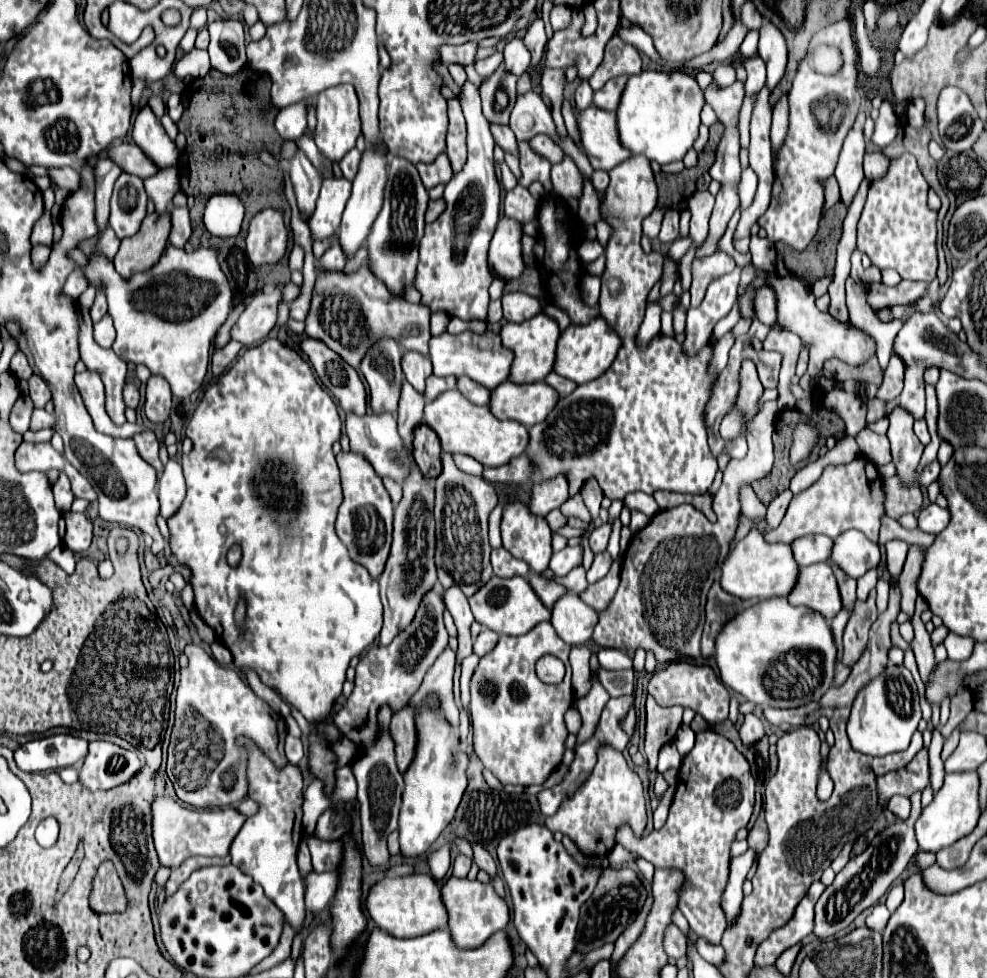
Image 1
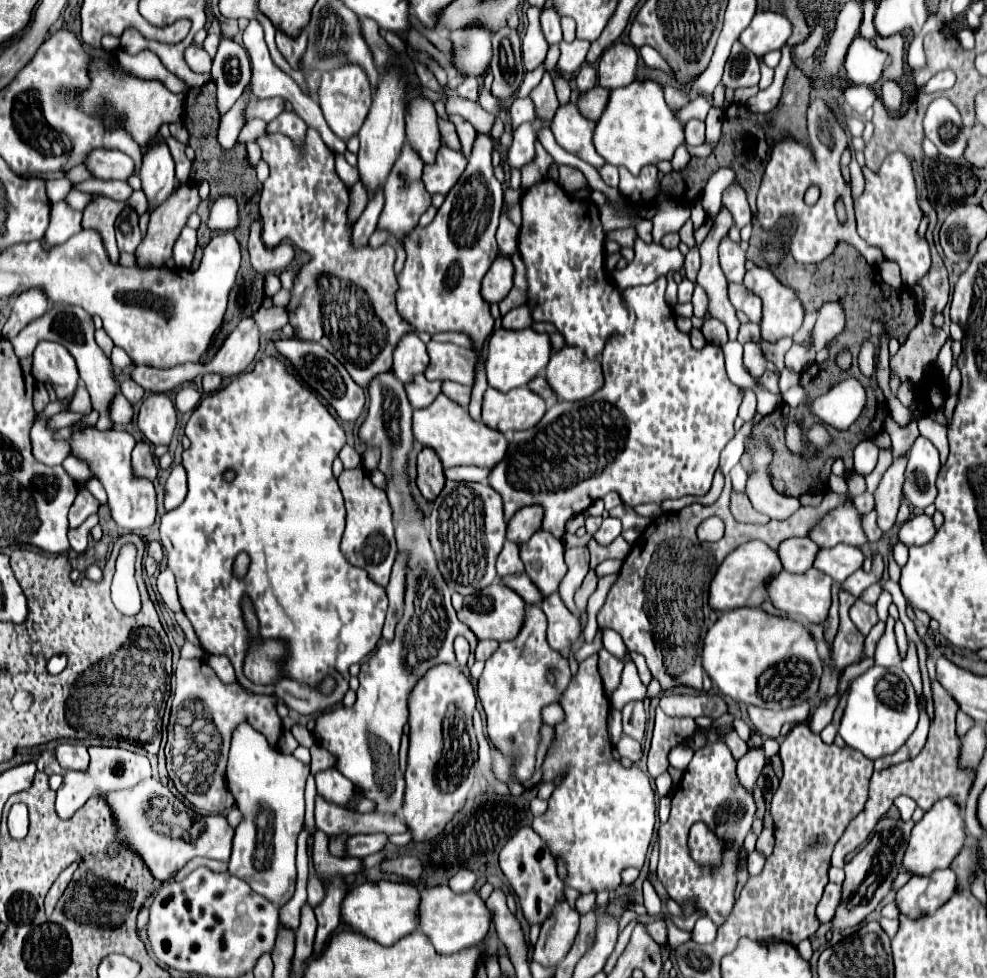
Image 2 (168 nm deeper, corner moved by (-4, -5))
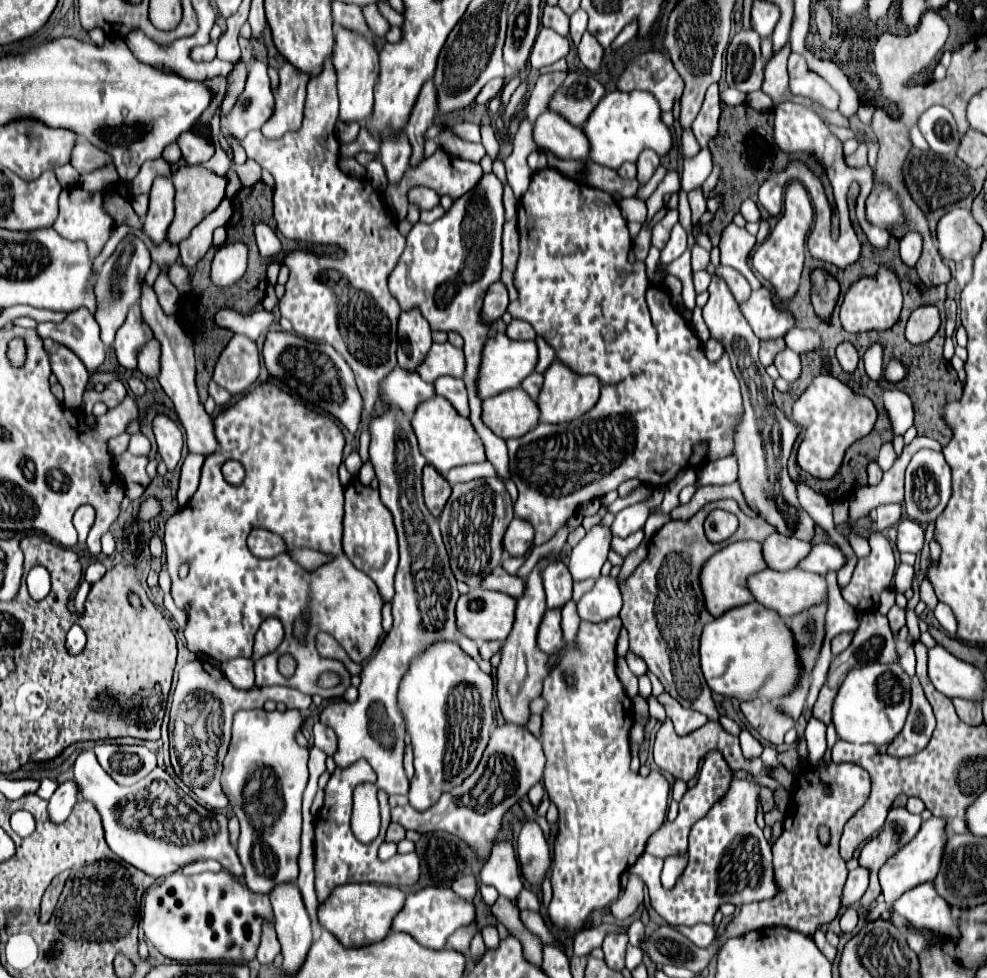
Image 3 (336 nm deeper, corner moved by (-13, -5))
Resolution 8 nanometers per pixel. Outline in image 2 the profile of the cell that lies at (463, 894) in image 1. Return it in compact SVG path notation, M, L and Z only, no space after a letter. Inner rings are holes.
M433 886L421 890L419 930L427 934L439 954L455 954L463 948L477 946L491 926L491 914L477 892L455 894L449 886Z

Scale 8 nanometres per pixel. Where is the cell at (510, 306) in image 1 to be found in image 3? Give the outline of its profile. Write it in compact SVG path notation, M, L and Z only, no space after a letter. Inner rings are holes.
M512 320L508 324L508 330L506 330L508 338L512 340L534 340L536 338L536 332L532 330L532 326L524 320Z

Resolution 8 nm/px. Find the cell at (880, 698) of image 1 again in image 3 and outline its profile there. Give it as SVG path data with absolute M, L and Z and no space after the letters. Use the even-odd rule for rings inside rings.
M898 662L854 668L838 690L832 722L840 740L854 744L886 746L902 732L910 710L910 676Z

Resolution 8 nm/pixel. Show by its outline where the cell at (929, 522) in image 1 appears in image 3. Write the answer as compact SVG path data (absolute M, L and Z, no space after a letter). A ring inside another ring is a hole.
M904 518L898 524L898 546L896 548L900 552L920 554L920 550L924 548L924 540L926 540L926 532L920 522L914 522L912 518Z

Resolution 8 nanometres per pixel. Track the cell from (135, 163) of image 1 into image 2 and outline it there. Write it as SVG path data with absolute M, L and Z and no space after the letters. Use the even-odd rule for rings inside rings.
M99 148L87 154L83 164L99 180L127 180L133 174L133 160L119 150Z

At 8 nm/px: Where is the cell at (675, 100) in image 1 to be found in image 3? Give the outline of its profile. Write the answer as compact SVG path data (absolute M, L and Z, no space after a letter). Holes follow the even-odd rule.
M620 92L606 94L584 124L590 140L590 160L608 168L620 168L624 162L638 162L642 150L650 148L660 158L672 150L672 132L662 122L662 110L650 92Z

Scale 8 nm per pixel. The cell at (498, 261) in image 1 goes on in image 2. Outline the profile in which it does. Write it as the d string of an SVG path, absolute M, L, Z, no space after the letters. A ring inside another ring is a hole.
M499 256L483 278L483 286L481 286L483 300L489 304L501 302L511 290L511 286L513 286L513 264L507 258Z

